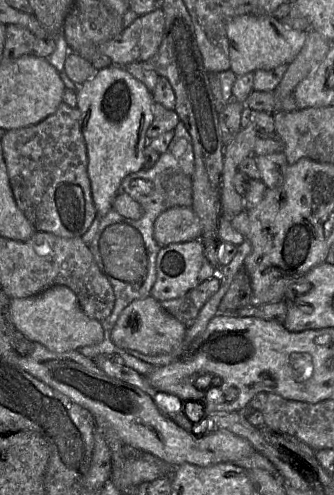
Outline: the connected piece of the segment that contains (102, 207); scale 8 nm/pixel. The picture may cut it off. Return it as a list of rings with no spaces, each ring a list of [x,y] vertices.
[[[112,65],[99,70],[77,89],[77,109],[81,112],[81,130],[88,155],[88,176],[97,216],[105,216],[112,208],[122,180],[144,167],[144,149],[148,144],[146,131],[153,121],[152,94],[132,77],[124,67]]]

